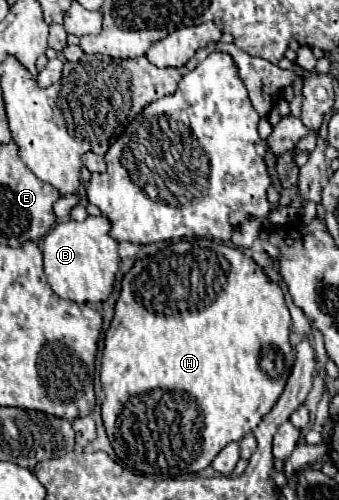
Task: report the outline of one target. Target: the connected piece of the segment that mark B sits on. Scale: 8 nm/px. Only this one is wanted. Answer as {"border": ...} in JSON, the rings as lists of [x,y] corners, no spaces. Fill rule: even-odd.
{"border":[[[87,216],[83,222],[59,222],[47,232],[41,244],[45,276],[57,296],[73,302],[99,304],[111,294],[119,268],[119,254],[117,242],[109,236],[109,230],[111,222],[105,216]]]}

